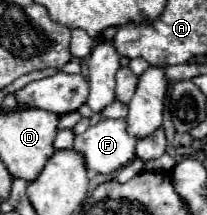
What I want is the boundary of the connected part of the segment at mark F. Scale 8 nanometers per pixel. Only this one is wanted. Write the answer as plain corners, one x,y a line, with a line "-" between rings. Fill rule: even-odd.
123,118
101,120
75,136
75,150
85,154
85,166
109,174
135,158
137,138
127,134

